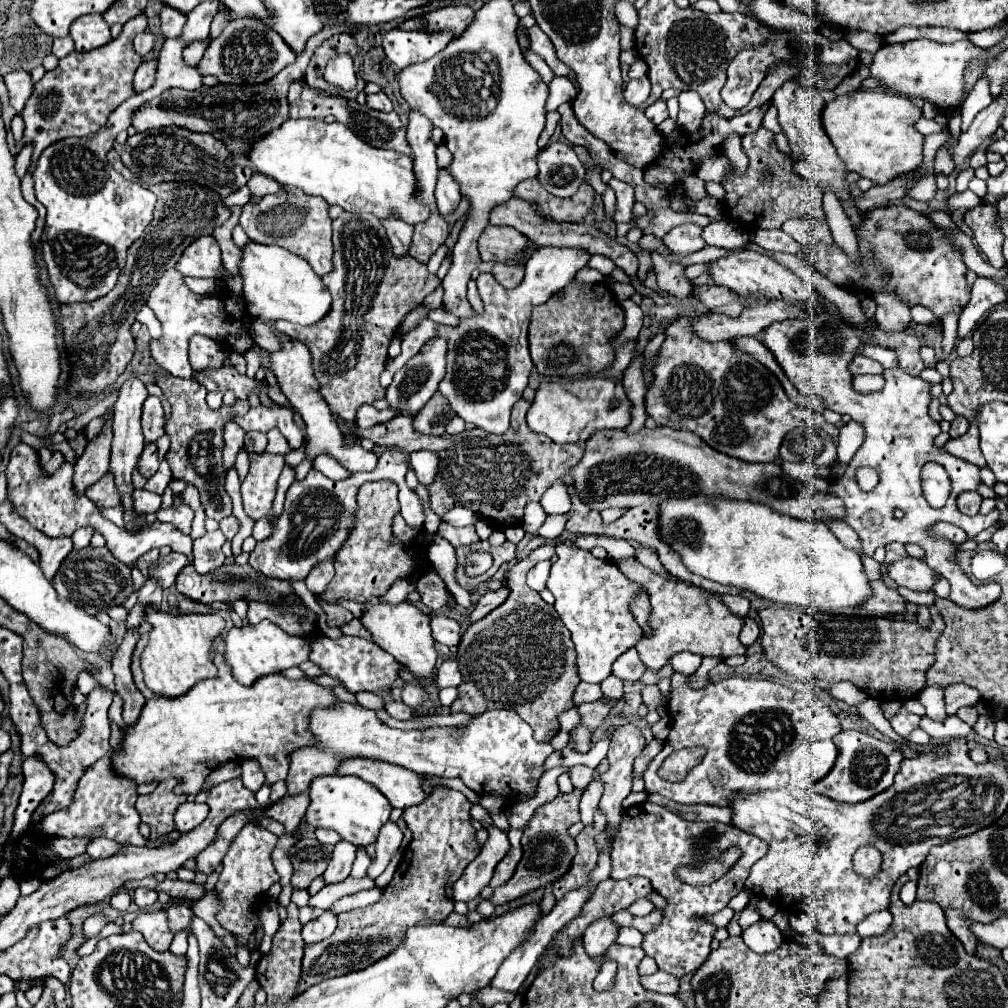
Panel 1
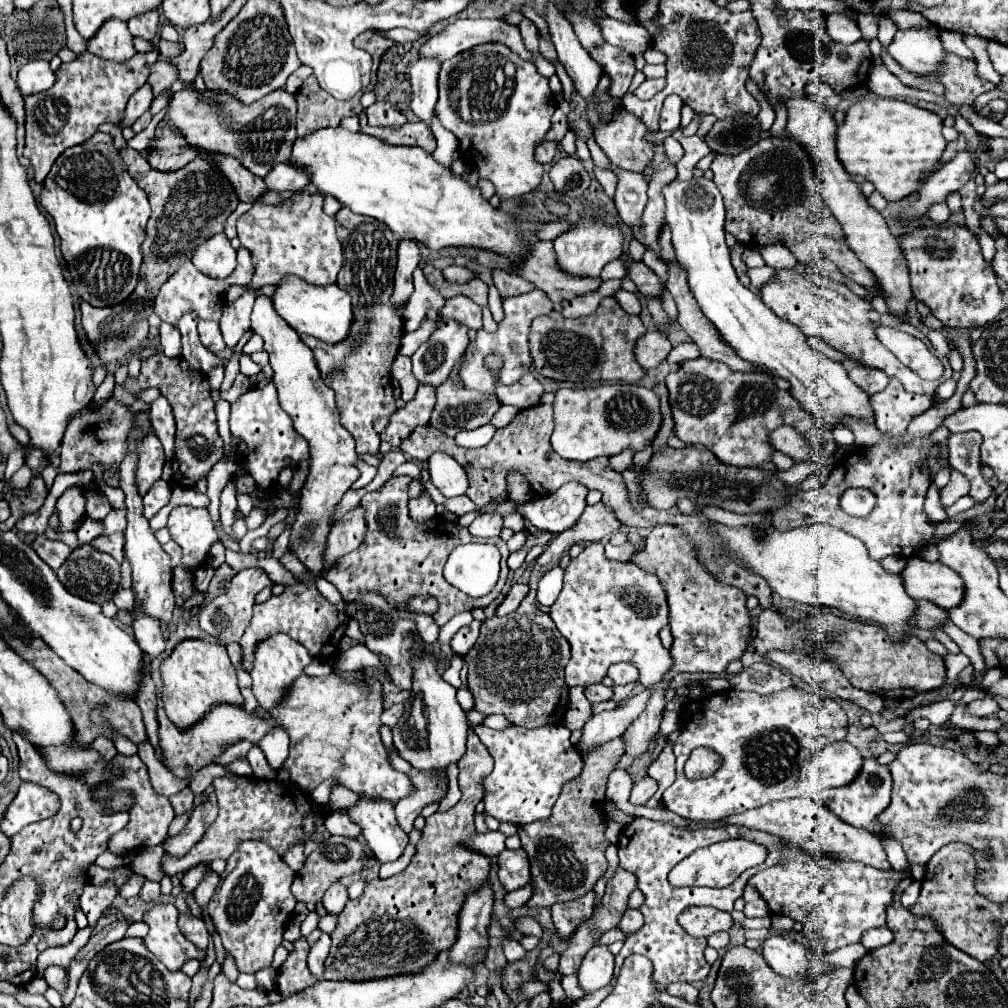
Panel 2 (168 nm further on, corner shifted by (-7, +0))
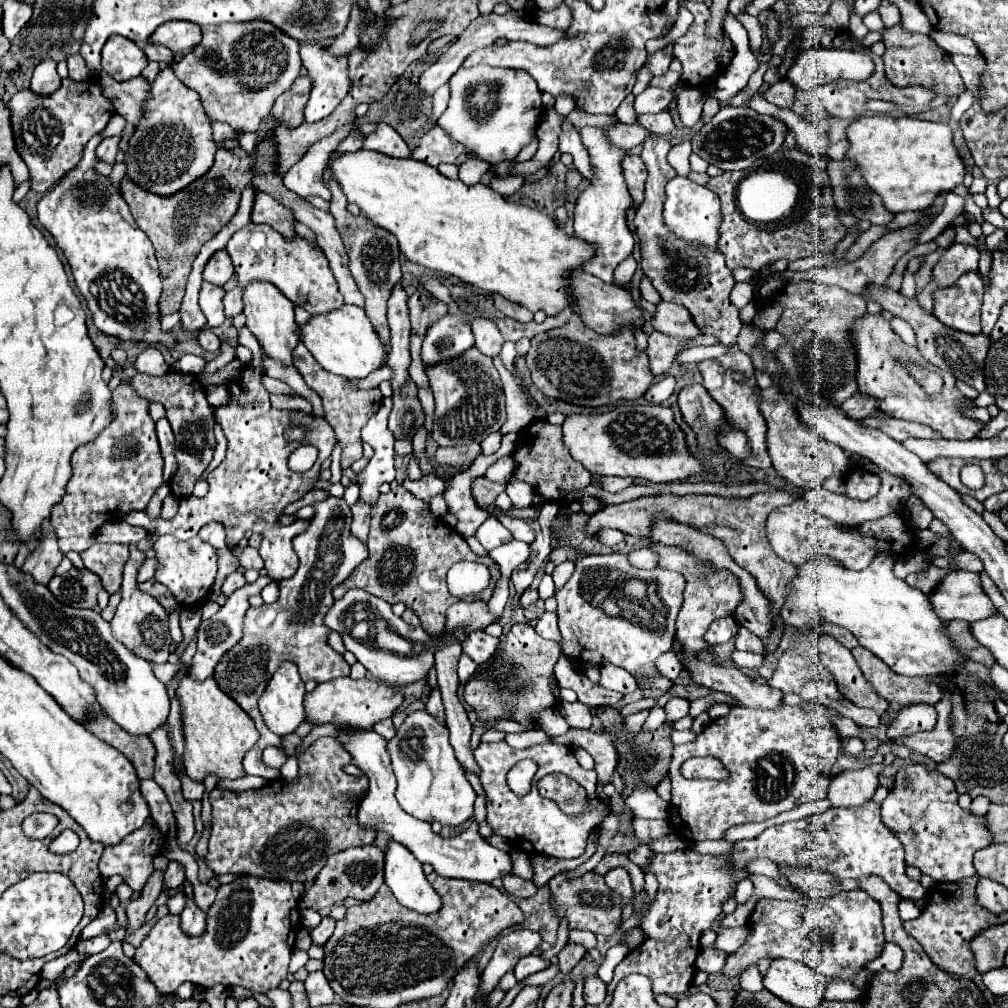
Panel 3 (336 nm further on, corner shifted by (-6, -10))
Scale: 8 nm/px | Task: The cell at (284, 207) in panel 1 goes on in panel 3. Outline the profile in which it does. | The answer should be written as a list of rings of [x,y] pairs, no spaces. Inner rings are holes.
[[[247,223],[243,229],[239,229],[227,243],[227,253],[235,265],[235,271],[239,273],[239,285],[233,291],[227,291],[223,303],[225,303],[225,317],[233,319],[243,311],[243,291],[245,285],[251,281],[267,281],[273,283],[293,305],[303,307],[305,311],[317,315],[323,311],[331,311],[335,307],[343,305],[343,297],[339,295],[337,281],[333,277],[333,271],[329,267],[327,257],[319,247],[315,247],[305,237],[283,237],[279,231],[275,231],[269,225],[257,225]]]

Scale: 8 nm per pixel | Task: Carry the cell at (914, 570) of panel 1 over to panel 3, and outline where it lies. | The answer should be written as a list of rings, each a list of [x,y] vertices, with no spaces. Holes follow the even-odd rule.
[[[949,571],[929,593],[935,615],[943,621],[979,621],[997,613],[991,599],[983,593],[979,577],[971,571]]]

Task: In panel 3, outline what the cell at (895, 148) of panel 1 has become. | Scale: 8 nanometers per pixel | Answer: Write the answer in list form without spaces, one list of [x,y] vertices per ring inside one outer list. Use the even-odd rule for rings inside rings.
[[[863,115],[847,127],[847,139],[847,159],[857,165],[867,187],[881,197],[891,213],[923,211],[937,193],[951,191],[963,183],[965,165],[957,155],[947,123],[931,123],[907,115]]]

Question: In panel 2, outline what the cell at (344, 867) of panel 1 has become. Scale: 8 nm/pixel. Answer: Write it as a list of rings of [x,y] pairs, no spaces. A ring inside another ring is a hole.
[[[336,881],[336,883],[326,891],[326,895],[322,897],[322,905],[324,905],[326,913],[330,913],[330,915],[340,915],[346,903],[348,903],[346,887],[344,887],[340,881]]]

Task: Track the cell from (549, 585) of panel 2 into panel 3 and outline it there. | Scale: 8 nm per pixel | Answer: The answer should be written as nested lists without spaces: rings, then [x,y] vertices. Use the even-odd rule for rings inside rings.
[[[545,611],[537,625],[535,625],[535,631],[545,637],[545,639],[553,639],[553,641],[559,641],[559,629],[557,629],[557,613],[553,611]]]

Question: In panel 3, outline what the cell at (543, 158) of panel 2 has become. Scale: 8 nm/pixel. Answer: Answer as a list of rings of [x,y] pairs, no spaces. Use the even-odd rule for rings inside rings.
[[[509,175],[509,177],[501,177],[501,179],[493,179],[489,187],[491,187],[493,191],[501,193],[503,197],[509,197],[509,195],[513,195],[521,185],[523,185],[523,177],[521,177],[521,175]]]

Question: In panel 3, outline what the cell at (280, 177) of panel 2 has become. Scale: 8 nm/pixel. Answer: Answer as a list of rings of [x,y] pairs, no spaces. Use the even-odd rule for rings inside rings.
[[[341,127],[339,131],[335,131],[335,135],[311,145],[307,155],[283,175],[285,187],[295,191],[299,197],[311,197],[311,195],[323,199],[331,197],[329,187],[323,181],[323,169],[327,167],[327,155],[337,149],[339,141],[345,139],[349,131],[351,131],[349,127]]]

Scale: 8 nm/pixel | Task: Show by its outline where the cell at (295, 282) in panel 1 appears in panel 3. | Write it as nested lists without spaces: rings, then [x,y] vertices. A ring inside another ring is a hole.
[[[343,305],[339,309],[327,311],[323,315],[311,315],[311,319],[299,327],[299,341],[311,351],[317,363],[337,375],[363,379],[371,371],[379,369],[385,359],[385,347],[381,339],[375,335],[371,321],[367,319],[365,311],[357,305]]]

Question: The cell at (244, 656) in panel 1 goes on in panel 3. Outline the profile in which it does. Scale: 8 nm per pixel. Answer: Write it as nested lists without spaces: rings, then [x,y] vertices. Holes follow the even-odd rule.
[[[283,661],[259,697],[259,711],[265,725],[279,737],[293,733],[305,719],[305,683],[291,661]]]

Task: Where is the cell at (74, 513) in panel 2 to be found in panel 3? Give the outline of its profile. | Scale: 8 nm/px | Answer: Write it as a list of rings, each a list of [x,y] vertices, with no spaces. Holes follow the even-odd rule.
[[[45,519],[43,537],[39,539],[37,549],[27,557],[23,571],[31,573],[35,577],[35,581],[47,585],[55,573],[55,567],[61,563],[61,559],[63,559],[63,551],[59,551],[57,533],[51,527],[51,519]]]

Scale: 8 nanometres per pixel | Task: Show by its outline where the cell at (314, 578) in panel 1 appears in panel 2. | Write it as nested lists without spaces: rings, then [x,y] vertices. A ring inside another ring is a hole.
[[[358,505],[332,527],[328,535],[328,549],[326,549],[328,567],[326,569],[330,569],[342,555],[358,549],[364,541],[364,533],[366,533],[364,509]]]

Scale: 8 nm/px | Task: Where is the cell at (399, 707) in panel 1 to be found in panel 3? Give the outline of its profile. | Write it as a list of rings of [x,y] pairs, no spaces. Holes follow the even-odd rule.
[[[383,719],[381,723],[377,723],[375,727],[373,727],[381,737],[385,737],[387,741],[395,735],[395,725],[393,725],[393,721],[391,719]]]

